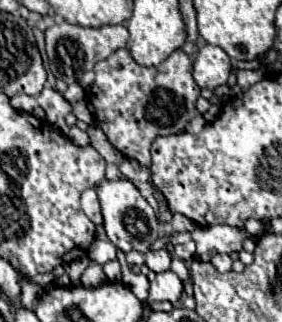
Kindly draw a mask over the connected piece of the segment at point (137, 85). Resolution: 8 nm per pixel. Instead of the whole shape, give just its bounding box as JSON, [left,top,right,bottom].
[88,49,200,167]

